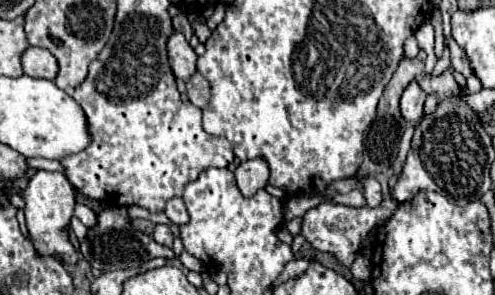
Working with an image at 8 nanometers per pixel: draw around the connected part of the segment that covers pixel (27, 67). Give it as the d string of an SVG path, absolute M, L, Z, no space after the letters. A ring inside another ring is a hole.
M28 48L22 56L22 68L26 76L54 80L58 74L56 58L44 48Z

